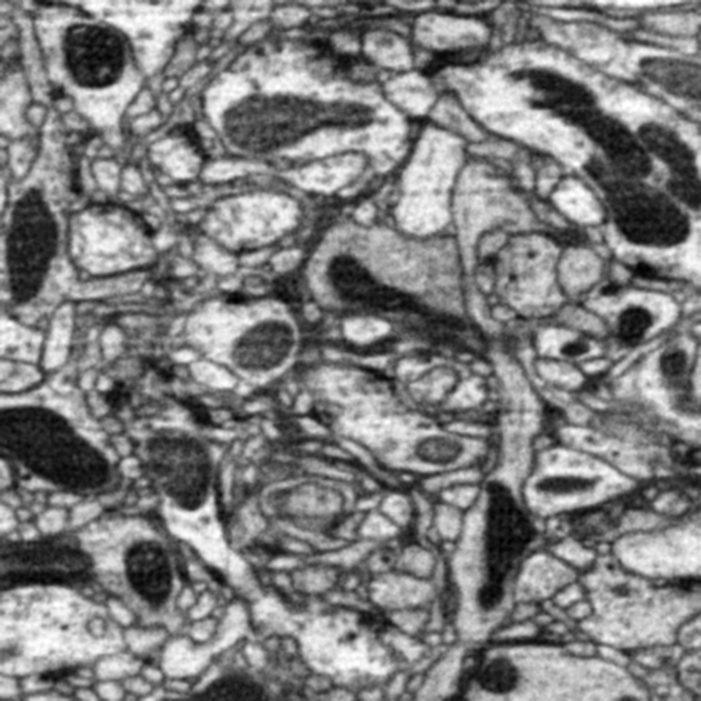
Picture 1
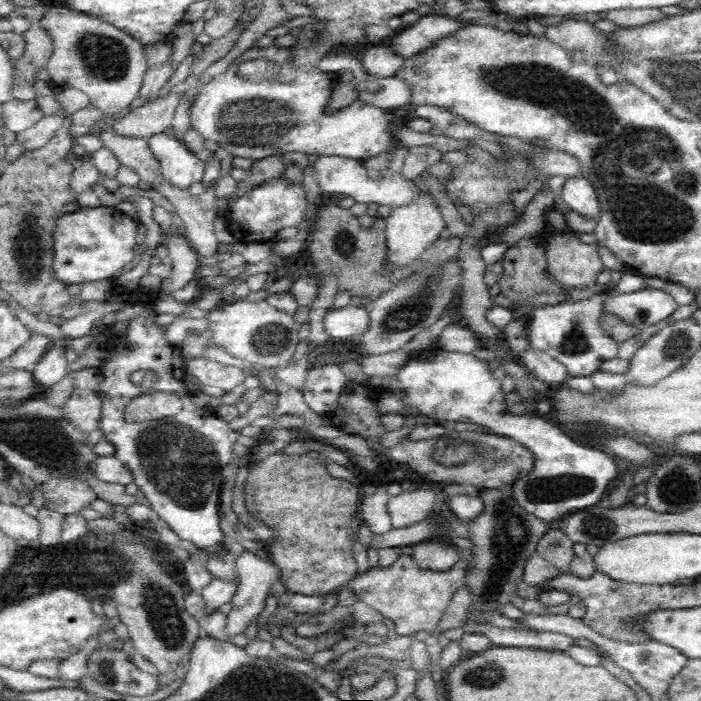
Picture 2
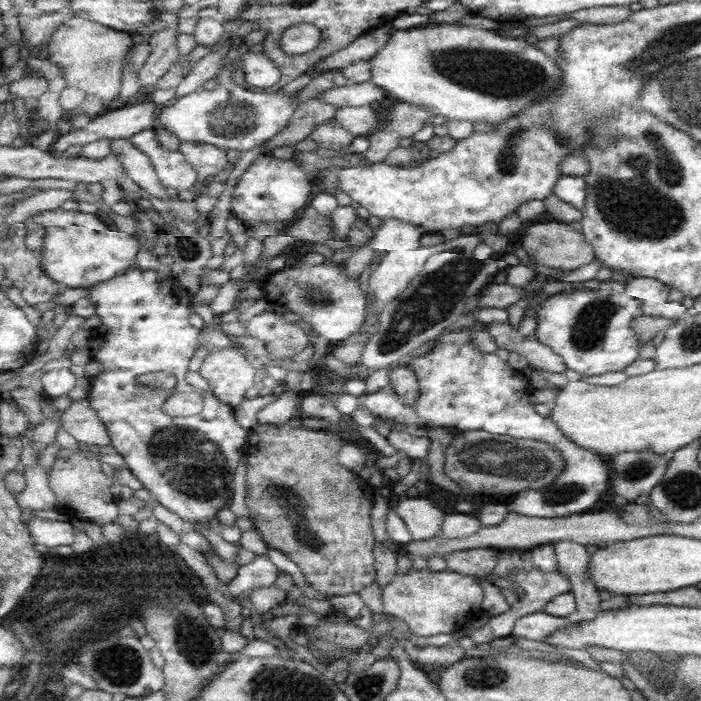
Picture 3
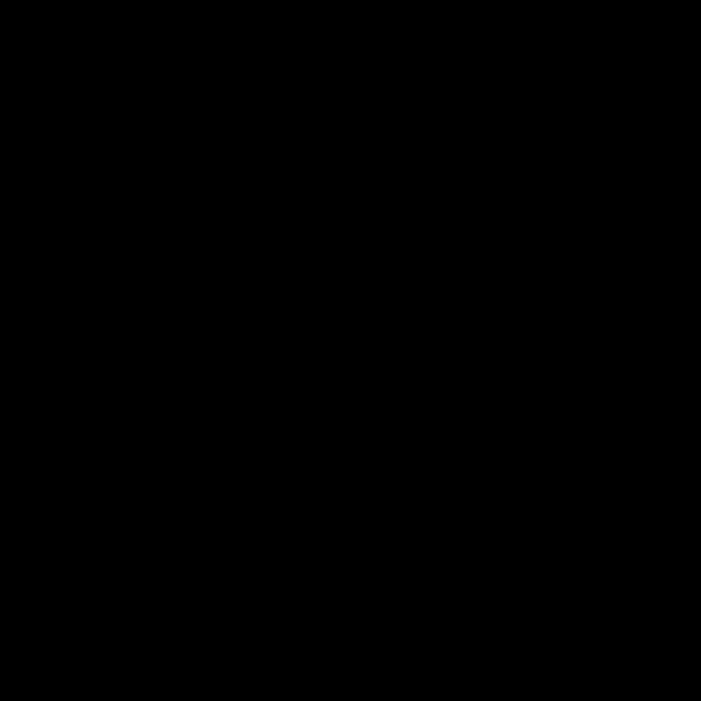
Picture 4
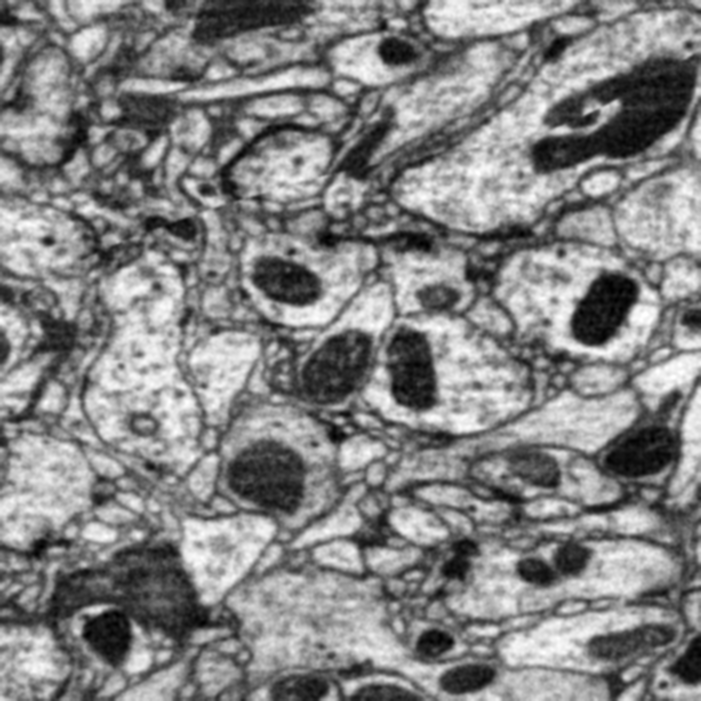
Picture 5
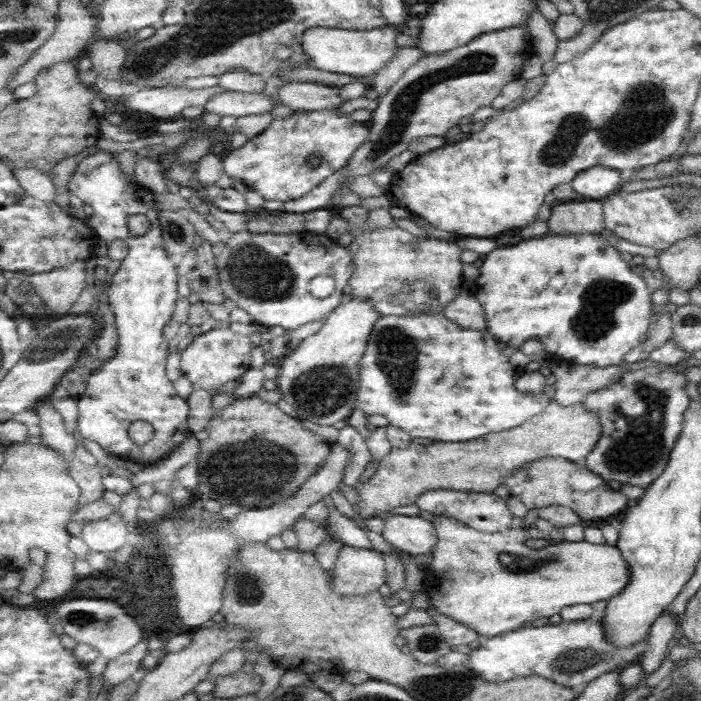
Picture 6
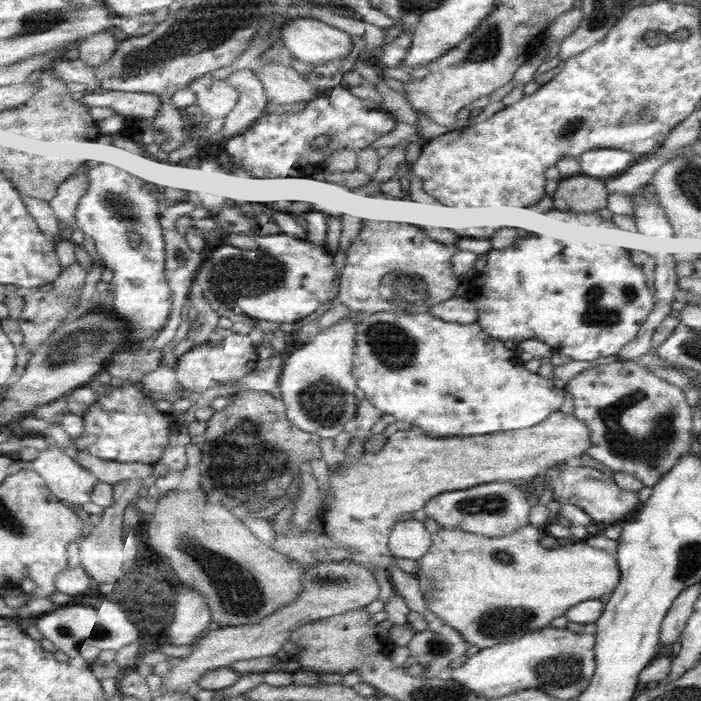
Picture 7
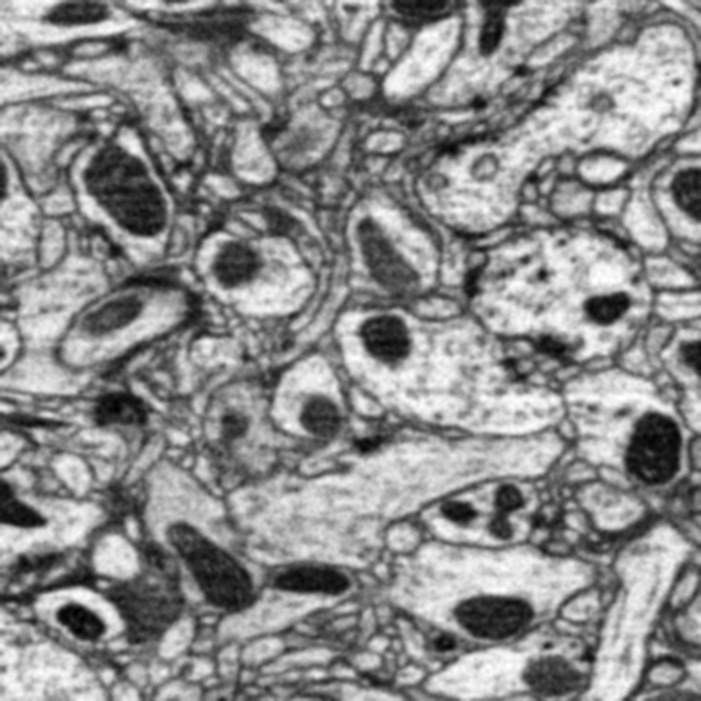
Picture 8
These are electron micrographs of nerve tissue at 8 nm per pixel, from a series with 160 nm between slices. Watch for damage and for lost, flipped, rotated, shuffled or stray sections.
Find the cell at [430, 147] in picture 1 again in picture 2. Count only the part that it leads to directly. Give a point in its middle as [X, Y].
[410, 230]

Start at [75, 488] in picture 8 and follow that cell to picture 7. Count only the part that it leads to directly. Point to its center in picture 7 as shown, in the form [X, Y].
[64, 474]

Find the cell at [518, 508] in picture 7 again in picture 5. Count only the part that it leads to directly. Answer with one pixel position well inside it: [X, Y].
[486, 512]

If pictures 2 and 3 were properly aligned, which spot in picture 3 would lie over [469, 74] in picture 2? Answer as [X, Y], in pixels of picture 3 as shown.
[458, 72]

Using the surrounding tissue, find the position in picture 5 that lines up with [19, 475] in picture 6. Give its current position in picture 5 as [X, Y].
[27, 472]

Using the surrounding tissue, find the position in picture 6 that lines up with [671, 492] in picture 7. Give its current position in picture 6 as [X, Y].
[667, 497]

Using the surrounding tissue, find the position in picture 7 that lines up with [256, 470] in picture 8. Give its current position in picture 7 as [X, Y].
[258, 471]

